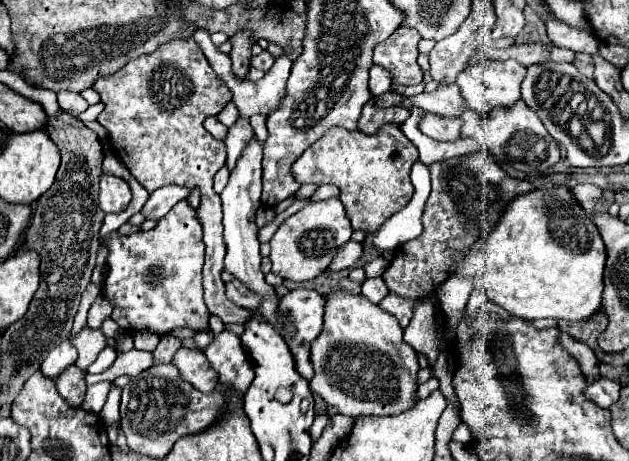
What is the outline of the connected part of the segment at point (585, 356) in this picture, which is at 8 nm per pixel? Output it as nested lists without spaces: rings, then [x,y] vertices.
[[[561,332],[559,334],[559,342],[575,354],[577,362],[579,362],[579,368],[583,372],[583,376],[587,378],[587,382],[595,382],[599,378],[599,360],[597,356],[593,354],[593,350],[589,346],[585,346],[583,342],[571,338],[567,332]]]

